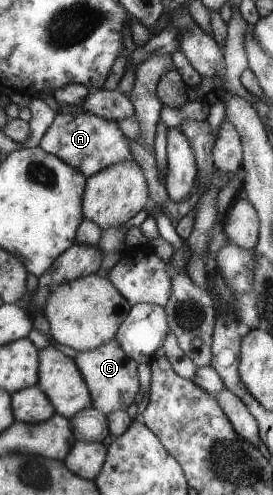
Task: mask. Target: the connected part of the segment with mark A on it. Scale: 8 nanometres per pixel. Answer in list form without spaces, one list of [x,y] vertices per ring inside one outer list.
[[[57,112],[53,123],[41,137],[38,146],[45,152],[56,155],[57,159],[64,160],[69,167],[77,169],[88,179],[104,170],[105,167],[112,166],[113,163],[132,159],[127,140],[115,121],[109,121],[87,112],[76,115]]]

